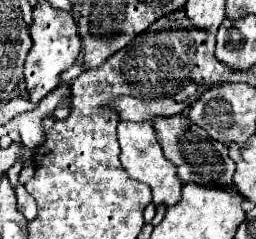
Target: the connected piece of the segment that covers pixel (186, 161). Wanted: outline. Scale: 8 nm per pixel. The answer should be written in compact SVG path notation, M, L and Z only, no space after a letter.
M188 111L178 113L172 117L156 117L152 121L158 143L162 145L162 151L166 159L170 159L176 165L178 179L182 183L198 183L198 185L216 185L216 187L232 187L232 175L234 175L234 163L228 157L228 147L220 141L212 141L204 129L200 129L196 123L190 121Z

